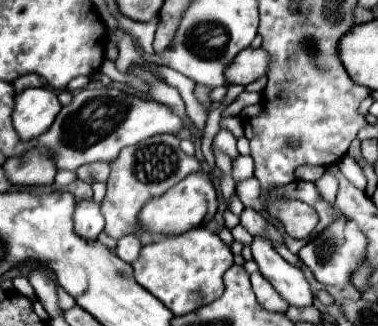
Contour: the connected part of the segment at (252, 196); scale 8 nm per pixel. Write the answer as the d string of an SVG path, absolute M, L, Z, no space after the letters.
M237 182L237 196L245 208L261 210L259 206L259 184L257 182Z

